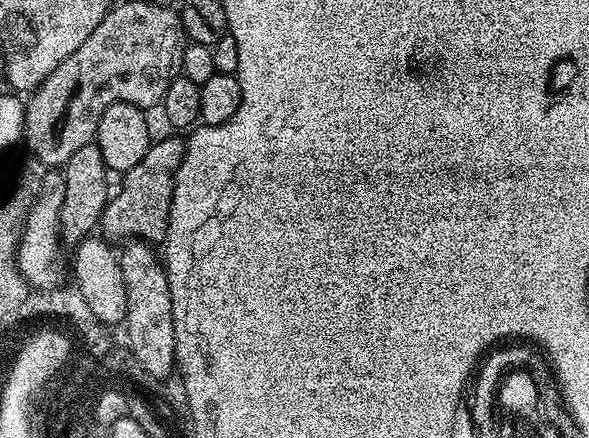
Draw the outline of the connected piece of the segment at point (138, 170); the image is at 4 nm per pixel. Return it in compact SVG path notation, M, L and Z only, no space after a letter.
M164 137L161 141L153 140L142 163L123 174L120 190L113 192L108 199L108 206L100 216L99 232L113 242L127 243L133 239L145 243L163 242L168 234L170 203L174 195L174 183L178 167L184 158L185 142L176 137Z

